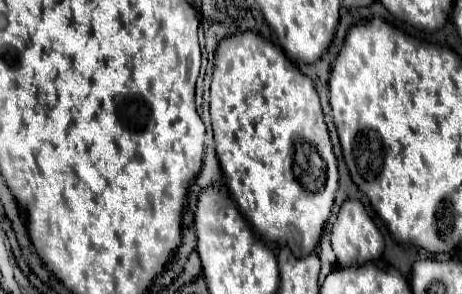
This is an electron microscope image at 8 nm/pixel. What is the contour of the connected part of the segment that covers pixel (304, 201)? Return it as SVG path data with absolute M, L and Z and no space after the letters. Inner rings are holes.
M238 33L220 41L210 85L210 117L216 155L240 213L268 243L288 243L296 257L312 253L330 217L338 187L338 167L314 83L258 33Z

